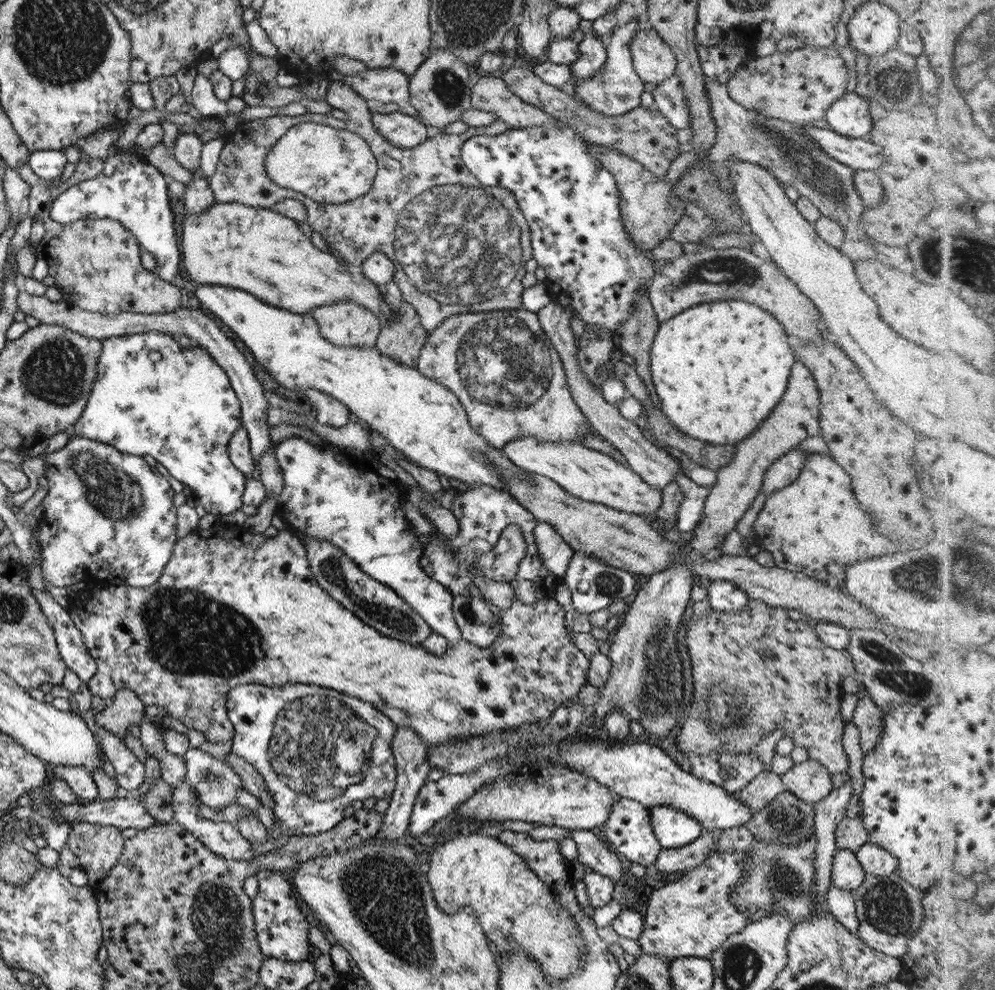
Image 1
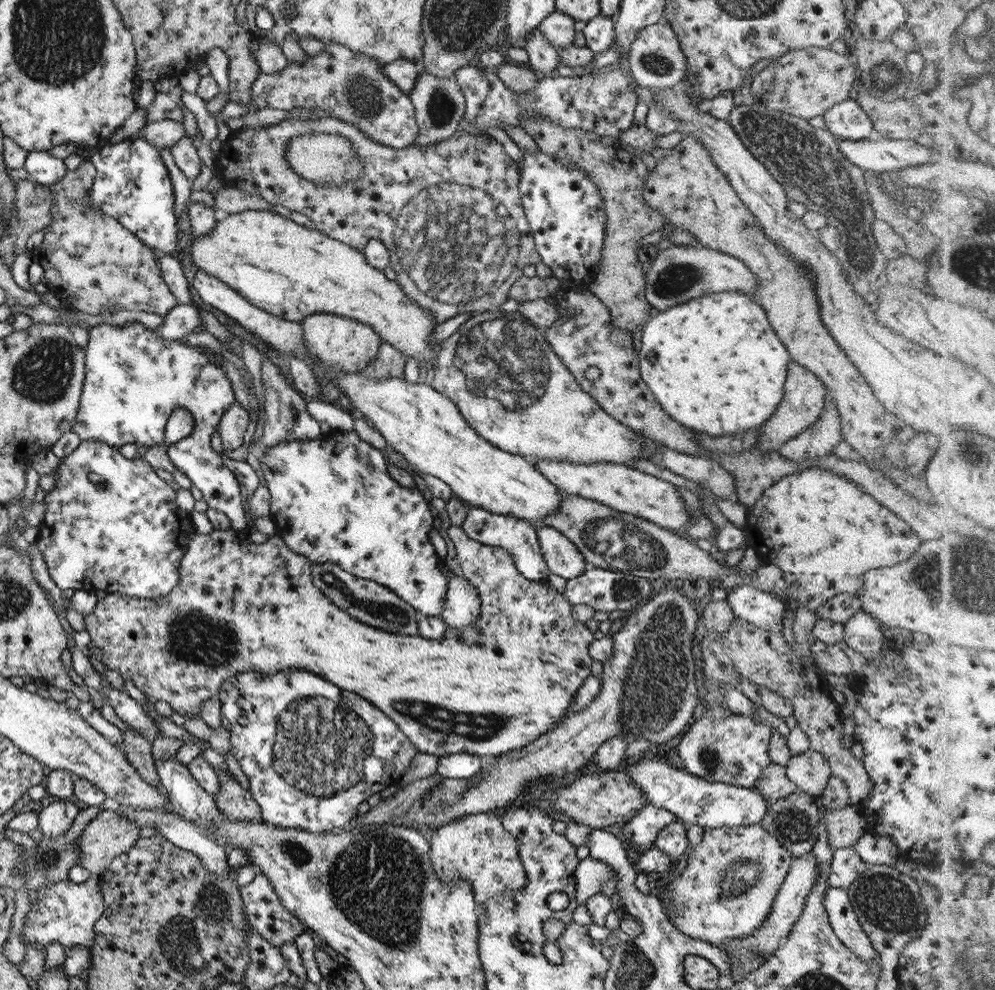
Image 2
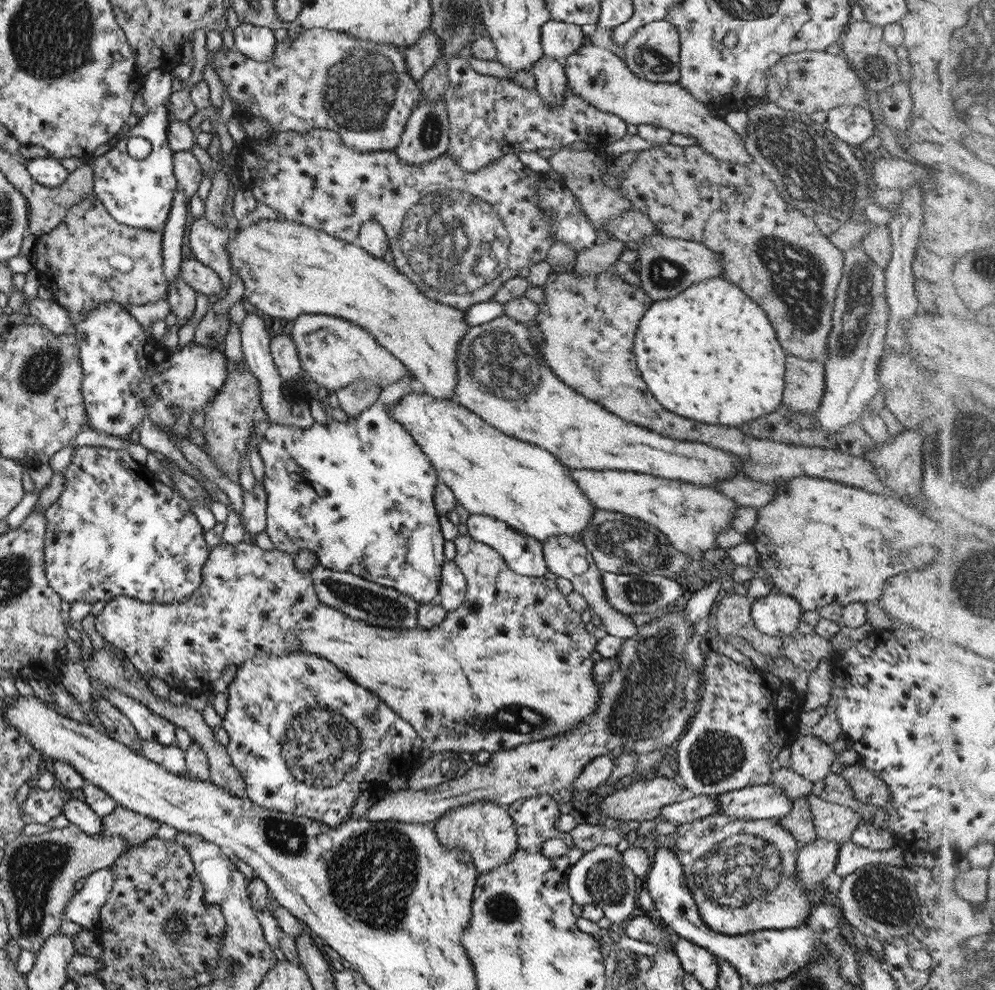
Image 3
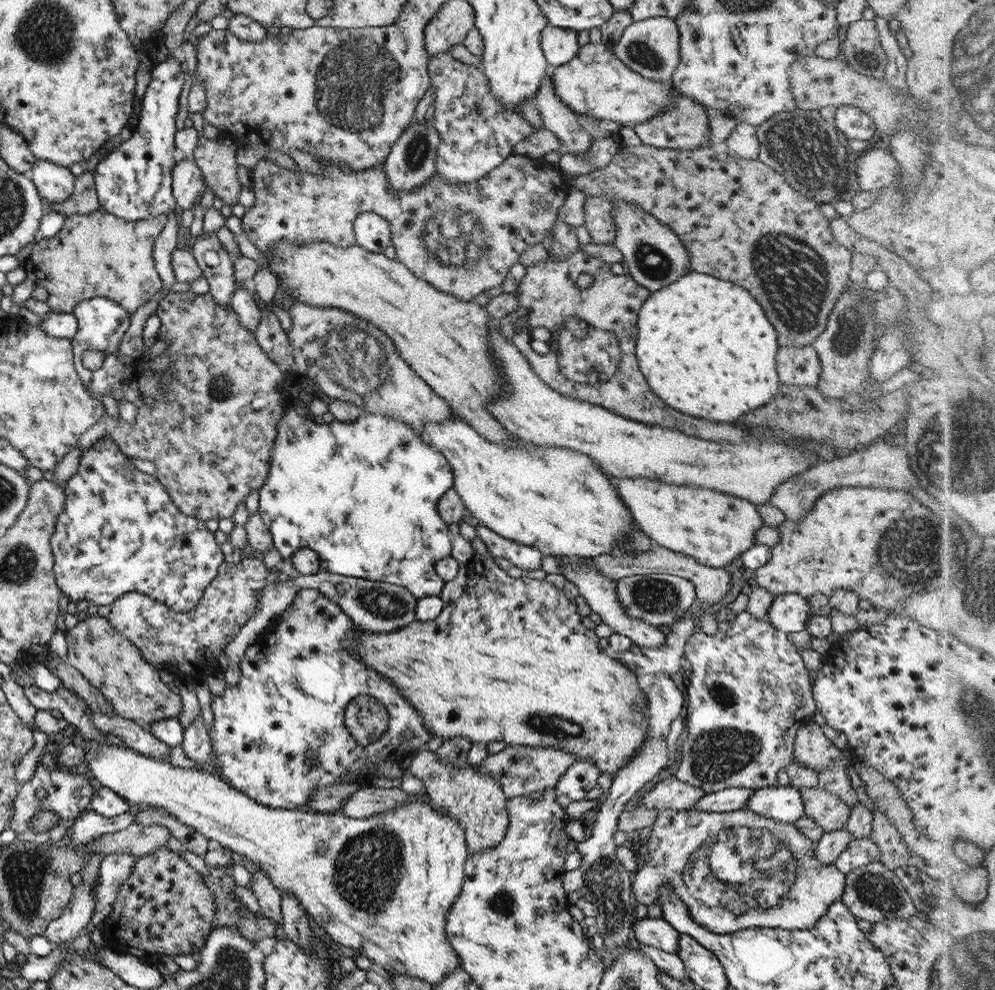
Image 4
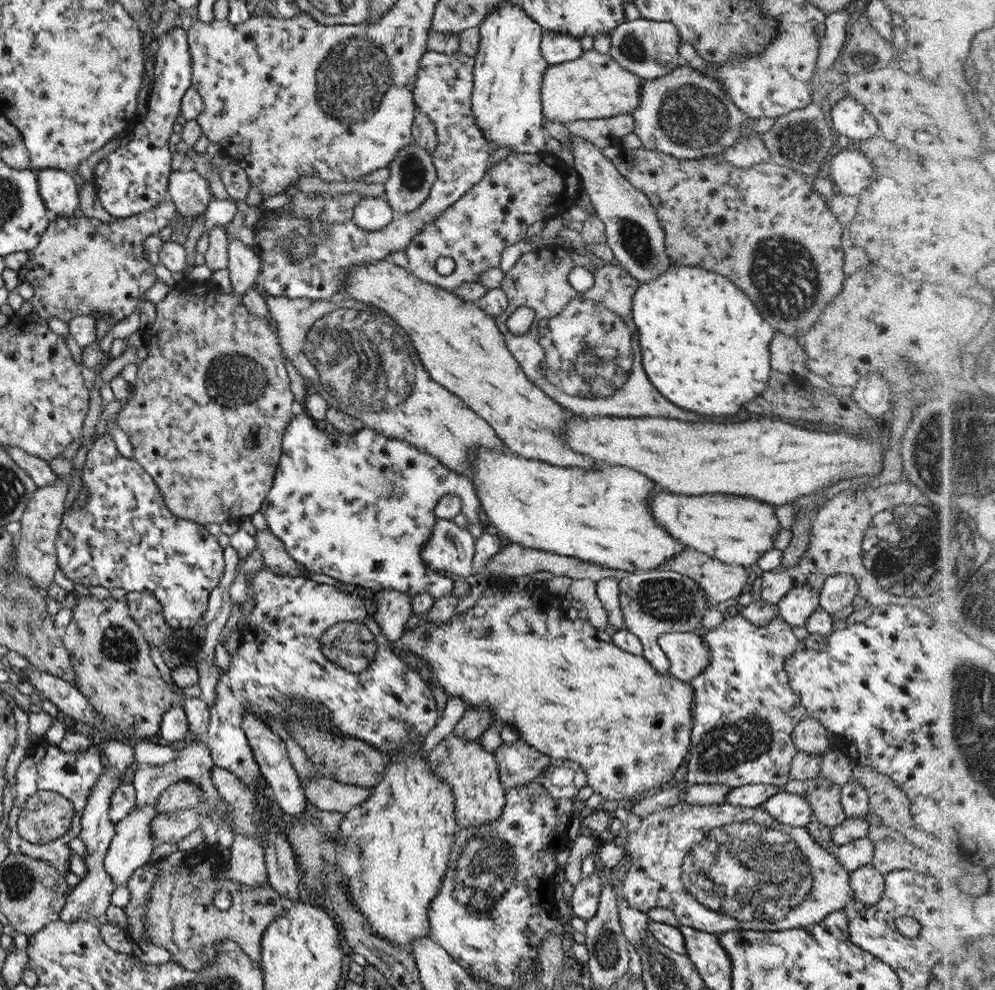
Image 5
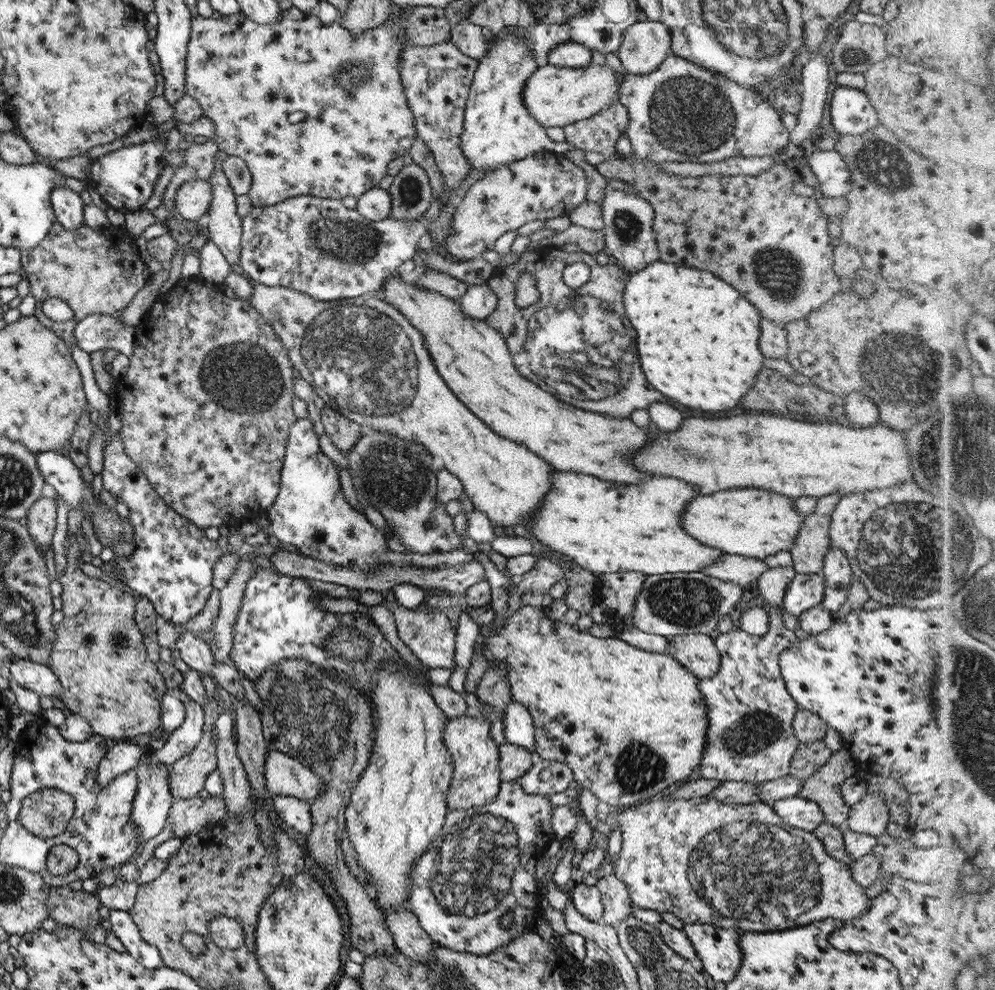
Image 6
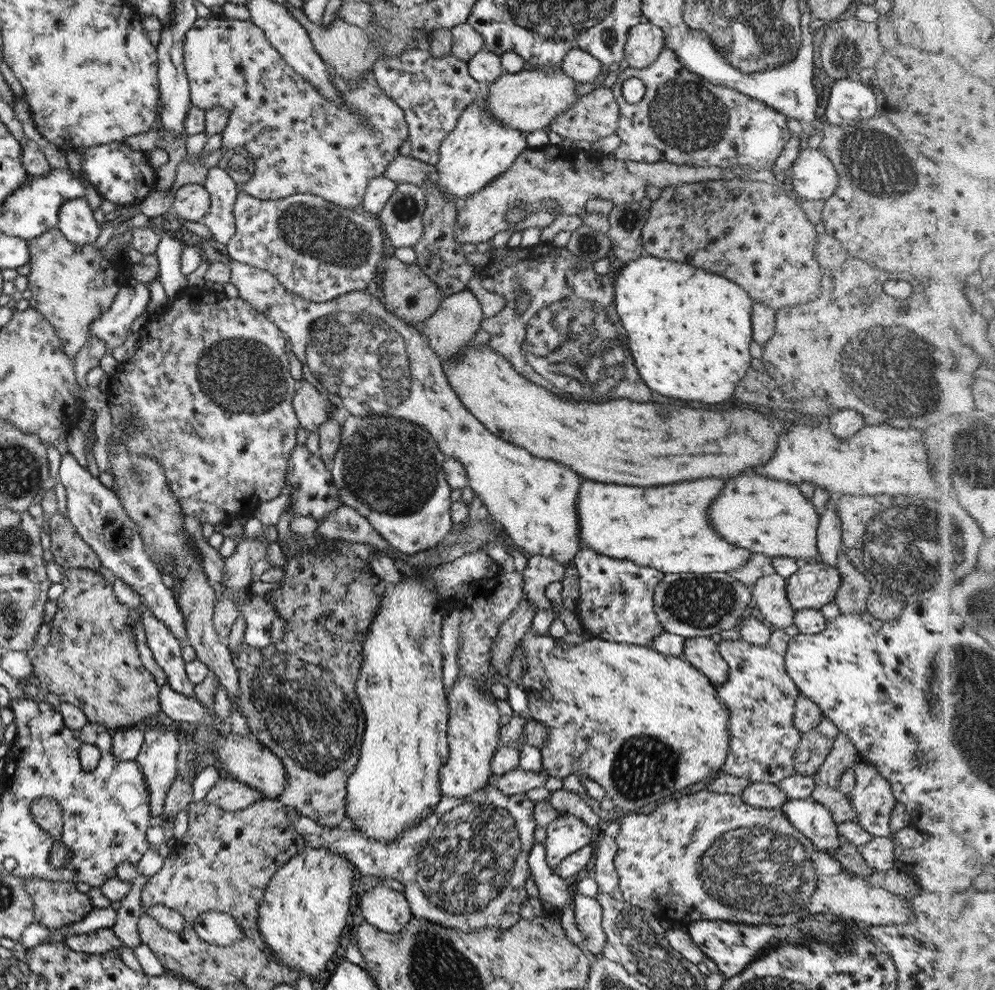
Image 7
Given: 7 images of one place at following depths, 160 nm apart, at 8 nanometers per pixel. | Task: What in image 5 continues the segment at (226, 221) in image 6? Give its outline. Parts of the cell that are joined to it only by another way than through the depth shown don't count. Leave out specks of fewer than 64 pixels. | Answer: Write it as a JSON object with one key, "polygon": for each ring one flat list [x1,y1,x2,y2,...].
{"polygon":[[225,230,224,232,228,240,226,268,232,288,230,294,240,299,242,294,248,288,252,288,258,280,259,260,258,256,232,233]]}

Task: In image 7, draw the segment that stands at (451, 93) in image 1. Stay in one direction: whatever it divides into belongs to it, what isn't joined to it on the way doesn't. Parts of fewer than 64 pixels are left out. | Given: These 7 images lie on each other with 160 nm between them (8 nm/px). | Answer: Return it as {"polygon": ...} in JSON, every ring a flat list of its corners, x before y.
{"polygon":[[410,182,396,183,395,192,376,215,390,249,413,247,423,232,424,192]]}

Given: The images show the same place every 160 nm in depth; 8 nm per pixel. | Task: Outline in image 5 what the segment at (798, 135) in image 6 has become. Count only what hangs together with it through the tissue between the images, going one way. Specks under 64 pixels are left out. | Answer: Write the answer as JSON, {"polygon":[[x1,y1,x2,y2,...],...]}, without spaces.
{"polygon":[[844,8,837,12,826,14,823,22,824,33,818,47,814,70,827,70,831,68,835,58,841,51,845,40,845,24,848,14]]}

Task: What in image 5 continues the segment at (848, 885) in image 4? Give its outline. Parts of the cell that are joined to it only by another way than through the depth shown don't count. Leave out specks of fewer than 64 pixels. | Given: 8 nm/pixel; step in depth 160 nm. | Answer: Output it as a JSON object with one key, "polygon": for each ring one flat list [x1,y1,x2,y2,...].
{"polygon":[[870,863,848,872,848,877,853,900,864,906,875,904,883,896,883,876]]}

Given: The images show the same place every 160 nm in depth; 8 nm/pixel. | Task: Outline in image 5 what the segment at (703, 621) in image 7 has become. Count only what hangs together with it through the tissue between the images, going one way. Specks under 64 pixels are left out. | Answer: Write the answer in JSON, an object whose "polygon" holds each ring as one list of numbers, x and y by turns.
{"polygon":[[647,571,637,572,628,575,626,578,618,581,619,589,619,609,624,620,624,628,631,634,634,634,641,643,641,656,650,662,651,668,657,670,657,673,667,673,669,661,656,643,659,635,672,632,691,632,693,628,699,628,701,619,705,612,714,607,705,599,704,593,692,579,681,576,672,571]]}

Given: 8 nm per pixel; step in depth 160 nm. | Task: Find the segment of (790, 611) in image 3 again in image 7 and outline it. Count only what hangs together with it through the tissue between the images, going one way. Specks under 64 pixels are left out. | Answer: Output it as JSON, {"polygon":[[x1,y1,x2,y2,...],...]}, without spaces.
{"polygon":[[819,560,801,562,798,570,786,579,785,592,793,611,819,610,833,602,840,582,836,567]]}

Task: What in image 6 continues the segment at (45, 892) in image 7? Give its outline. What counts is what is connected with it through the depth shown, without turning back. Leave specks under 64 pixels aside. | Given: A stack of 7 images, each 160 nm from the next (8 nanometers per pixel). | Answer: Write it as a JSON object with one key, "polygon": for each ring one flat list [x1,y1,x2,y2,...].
{"polygon":[[50,886,46,890,46,910,55,923,86,931,99,924,100,904,91,893,74,891,68,886]]}

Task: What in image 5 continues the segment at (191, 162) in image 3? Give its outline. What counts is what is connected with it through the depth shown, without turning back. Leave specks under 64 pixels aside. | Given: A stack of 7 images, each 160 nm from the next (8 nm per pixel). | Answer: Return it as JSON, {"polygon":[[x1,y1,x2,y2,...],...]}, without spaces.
{"polygon":[[184,168,170,171,166,193,181,217,195,218,204,212,213,198,208,181,199,176,195,170]]}

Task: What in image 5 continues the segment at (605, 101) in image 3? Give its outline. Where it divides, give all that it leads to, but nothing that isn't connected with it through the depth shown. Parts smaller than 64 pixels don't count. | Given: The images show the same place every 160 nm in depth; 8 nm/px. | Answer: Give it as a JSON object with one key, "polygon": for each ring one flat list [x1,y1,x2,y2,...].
{"polygon":[[582,50,579,58,548,66,539,85,539,104,545,120,563,125,575,120,609,118,630,114,637,108,639,87,641,80,626,72,607,53]]}

